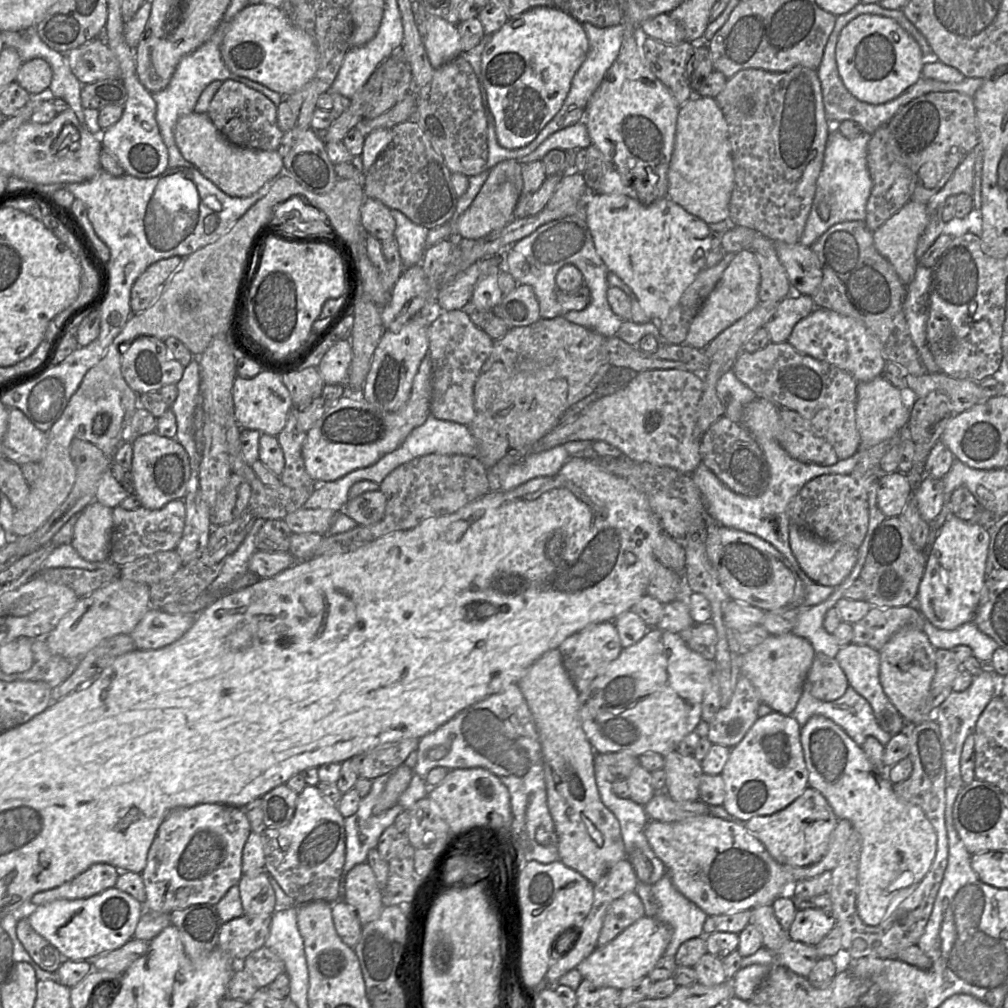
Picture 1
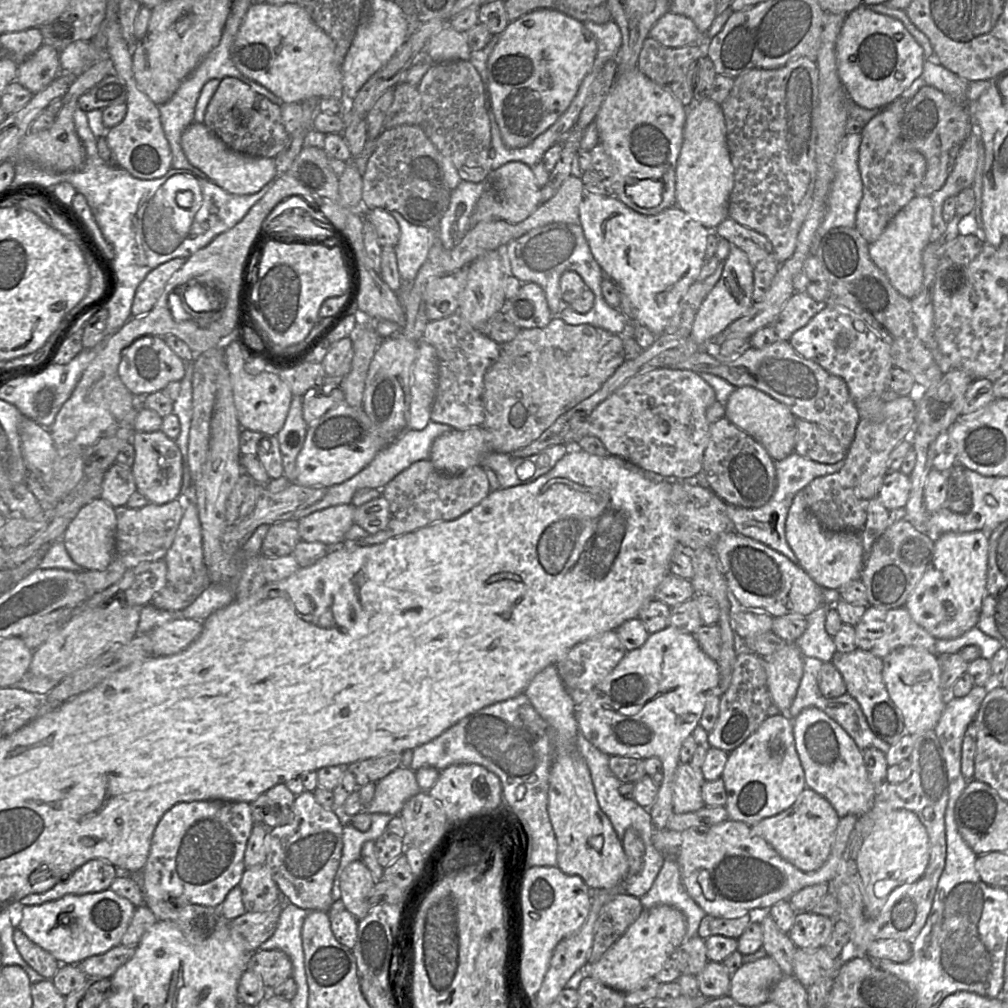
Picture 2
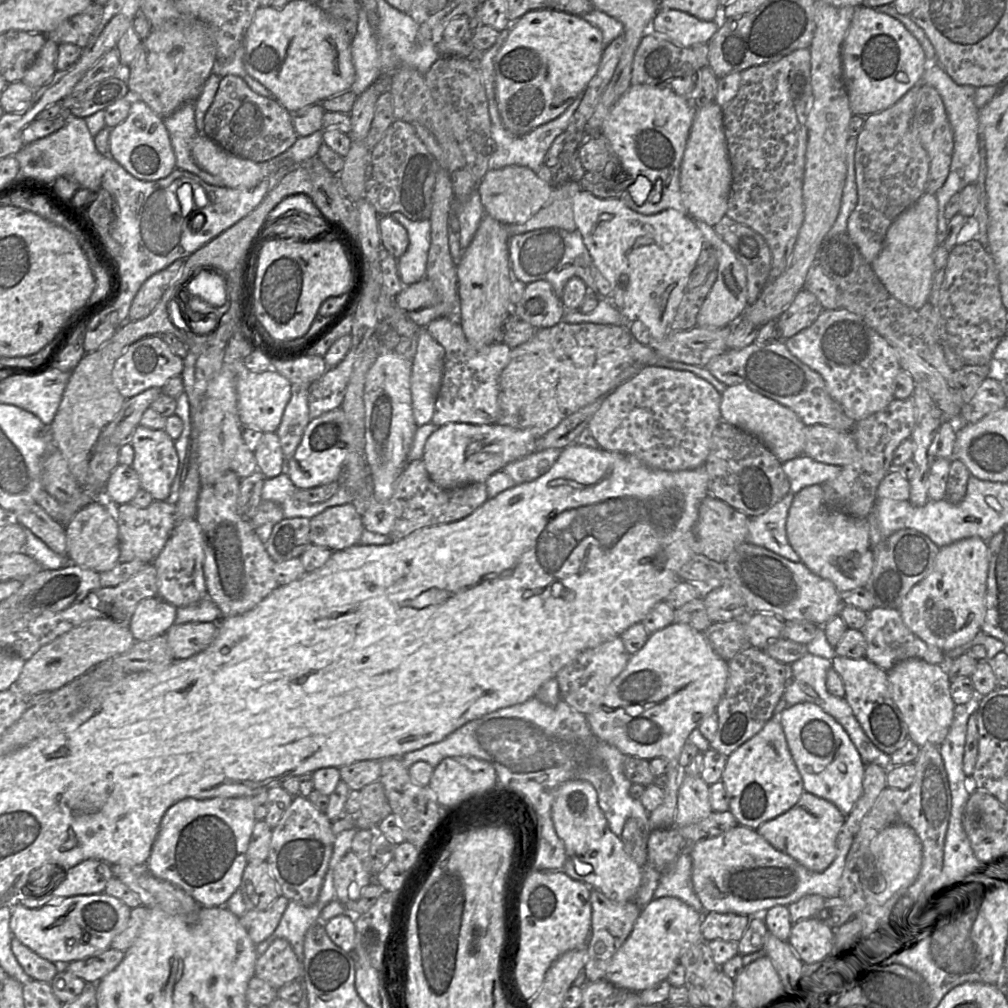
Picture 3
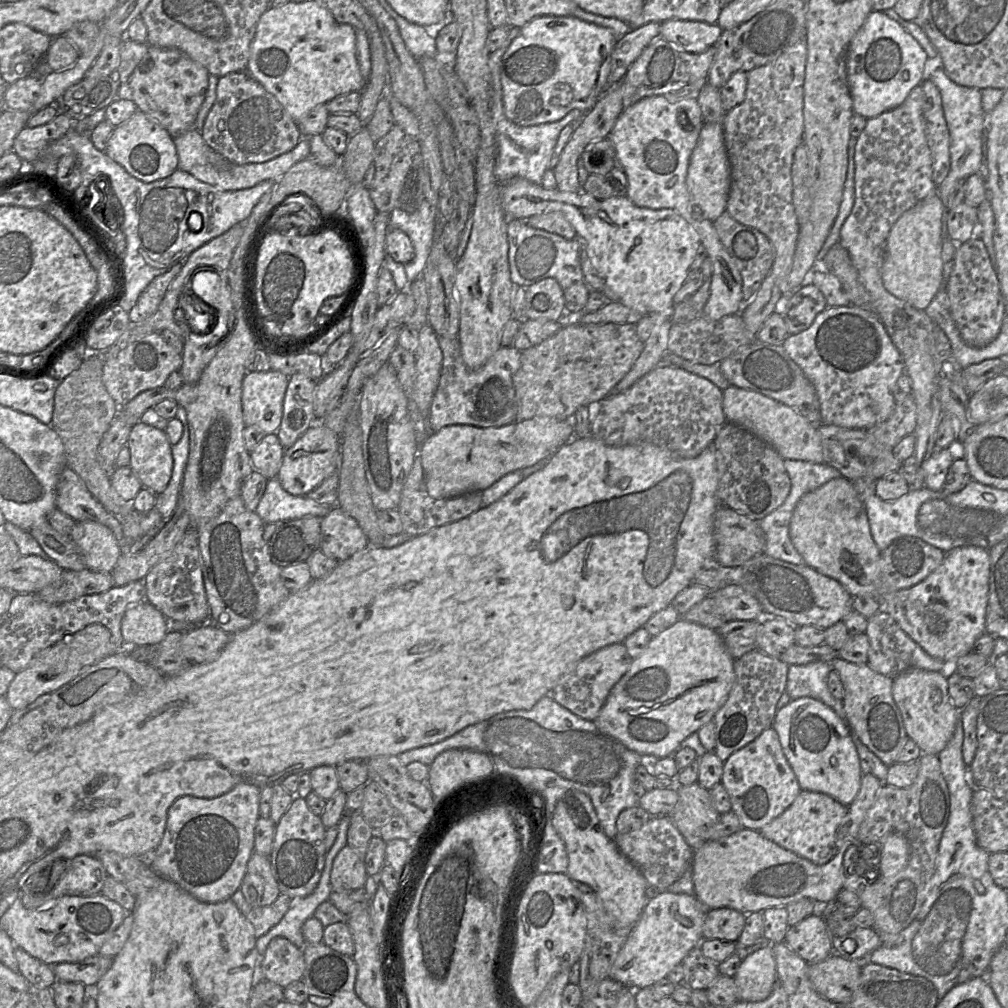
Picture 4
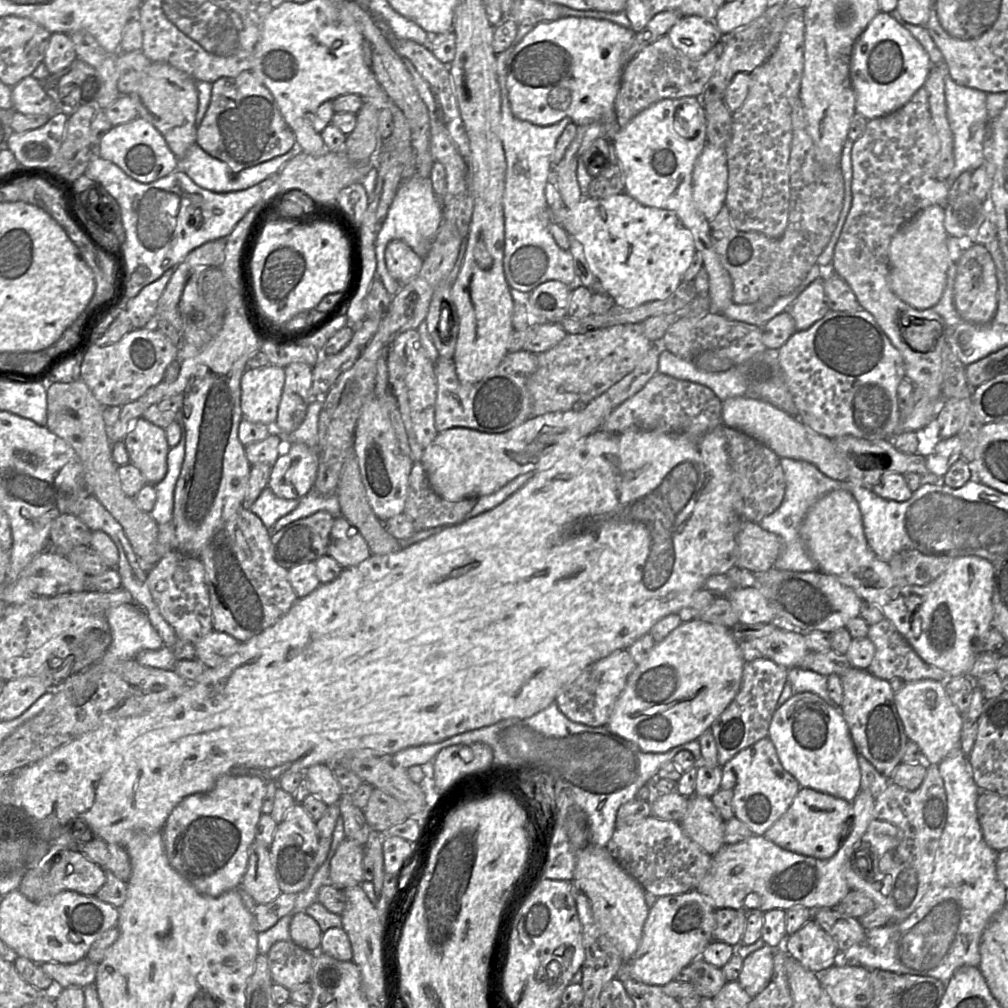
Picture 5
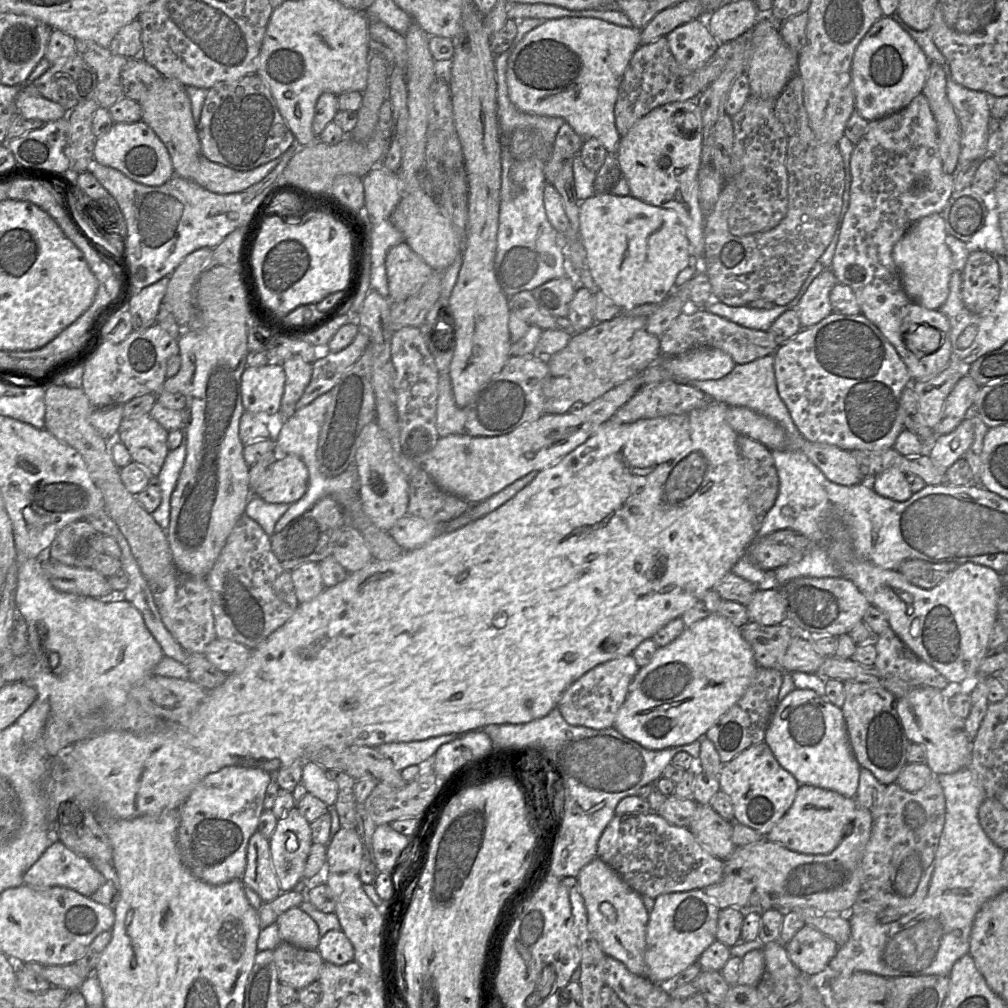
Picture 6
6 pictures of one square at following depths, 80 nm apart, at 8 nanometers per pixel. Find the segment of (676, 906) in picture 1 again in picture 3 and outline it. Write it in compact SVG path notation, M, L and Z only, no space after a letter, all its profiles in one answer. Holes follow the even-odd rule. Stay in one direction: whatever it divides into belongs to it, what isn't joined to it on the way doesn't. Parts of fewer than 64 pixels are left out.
M690 846L679 854L674 864L661 874L653 899L674 897L702 912L701 902L692 886L692 858Z

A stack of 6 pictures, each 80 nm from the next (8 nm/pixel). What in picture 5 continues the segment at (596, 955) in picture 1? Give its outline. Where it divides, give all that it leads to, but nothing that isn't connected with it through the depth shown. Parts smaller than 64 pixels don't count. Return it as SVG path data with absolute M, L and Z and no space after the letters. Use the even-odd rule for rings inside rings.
M695 889L681 894L657 897L656 902L649 909L642 930L642 938L635 954L629 961L624 961L629 968L629 976L638 982L661 987L674 980L680 970L693 960L700 958L704 948L713 941L714 911L715 908L708 899Z

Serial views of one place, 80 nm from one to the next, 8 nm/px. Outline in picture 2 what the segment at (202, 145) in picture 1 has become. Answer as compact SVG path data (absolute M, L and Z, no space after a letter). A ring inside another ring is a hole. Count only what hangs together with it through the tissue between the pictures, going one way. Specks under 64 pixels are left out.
M193 122L181 136L181 146L188 161L225 191L236 195L258 193L278 176L274 158L255 157L231 150L204 123Z

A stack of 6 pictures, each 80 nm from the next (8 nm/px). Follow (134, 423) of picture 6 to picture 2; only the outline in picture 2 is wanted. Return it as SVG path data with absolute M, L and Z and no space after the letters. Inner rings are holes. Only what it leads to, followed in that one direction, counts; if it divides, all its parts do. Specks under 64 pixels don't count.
M159 430L156 432L134 432L131 443L135 450L131 469L137 491L144 495L149 503L157 505L181 499L184 494L182 454L175 440L170 439Z

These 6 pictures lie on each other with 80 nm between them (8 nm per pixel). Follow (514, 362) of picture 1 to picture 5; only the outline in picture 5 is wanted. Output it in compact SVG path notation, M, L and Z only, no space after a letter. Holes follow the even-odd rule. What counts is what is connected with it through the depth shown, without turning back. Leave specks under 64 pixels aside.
M641 323L616 324L581 334L567 333L556 346L537 354L537 369L527 381L532 398L532 417L569 411L579 401L590 403L630 373L652 345L653 343L644 335Z

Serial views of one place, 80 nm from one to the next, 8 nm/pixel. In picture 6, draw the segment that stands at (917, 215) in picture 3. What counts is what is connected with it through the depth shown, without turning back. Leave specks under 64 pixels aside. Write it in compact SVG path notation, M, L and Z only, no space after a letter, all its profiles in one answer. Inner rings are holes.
M933 213L913 223L892 250L904 291L912 300L930 310L940 309L949 295L953 260L946 236L942 214Z

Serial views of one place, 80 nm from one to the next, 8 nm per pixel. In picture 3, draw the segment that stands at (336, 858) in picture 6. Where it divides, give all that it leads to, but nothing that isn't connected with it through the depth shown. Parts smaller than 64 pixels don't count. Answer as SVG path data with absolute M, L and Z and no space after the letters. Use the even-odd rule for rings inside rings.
M352 850L347 852L334 869L334 888L336 900L345 905L359 898L361 889L374 881L375 873L369 873Z

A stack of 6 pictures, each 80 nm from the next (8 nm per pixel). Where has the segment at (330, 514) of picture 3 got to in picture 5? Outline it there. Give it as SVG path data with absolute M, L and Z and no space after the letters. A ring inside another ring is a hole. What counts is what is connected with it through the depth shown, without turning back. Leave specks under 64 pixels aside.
M335 516L327 555L334 558L342 568L347 568L358 565L371 554L367 542L358 529L344 516Z

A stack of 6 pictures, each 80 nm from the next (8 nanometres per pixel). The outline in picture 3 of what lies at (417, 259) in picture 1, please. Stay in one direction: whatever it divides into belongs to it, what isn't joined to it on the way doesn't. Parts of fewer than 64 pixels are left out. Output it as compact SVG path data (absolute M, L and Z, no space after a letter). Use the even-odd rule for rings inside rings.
M400 212L391 215L407 231L409 246L397 260L398 276L403 286L418 283L426 275L426 264L431 244L430 219L412 221Z

